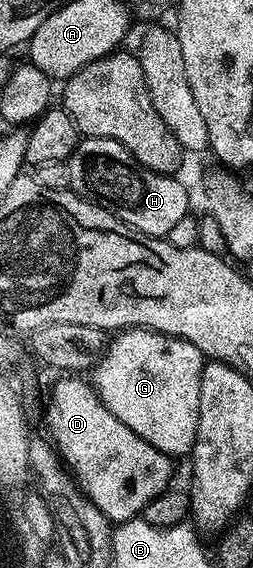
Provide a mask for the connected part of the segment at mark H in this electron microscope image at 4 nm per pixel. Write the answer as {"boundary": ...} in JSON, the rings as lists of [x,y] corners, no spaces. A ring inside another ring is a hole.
{"boundary":[[[83,137],[66,162],[70,188],[87,201],[105,207],[139,233],[166,238],[182,217],[188,216],[187,189],[175,175],[154,173],[133,159],[121,143],[104,137]]]}

